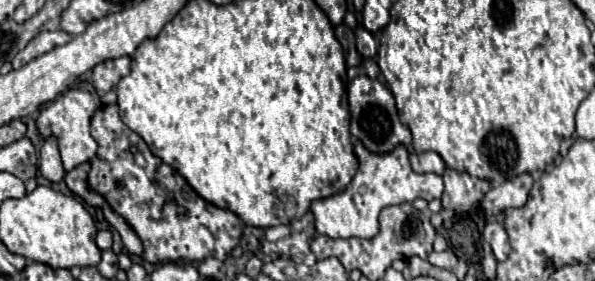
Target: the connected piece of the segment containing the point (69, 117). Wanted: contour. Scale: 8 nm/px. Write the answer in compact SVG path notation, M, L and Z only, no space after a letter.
M82 83L82 85L70 87L66 93L62 93L58 99L54 99L48 107L42 109L42 113L38 117L38 131L40 131L42 139L46 139L50 135L58 137L64 171L72 171L76 165L90 161L96 155L98 145L90 135L90 119L100 105L102 103L100 103L96 89L90 83Z

